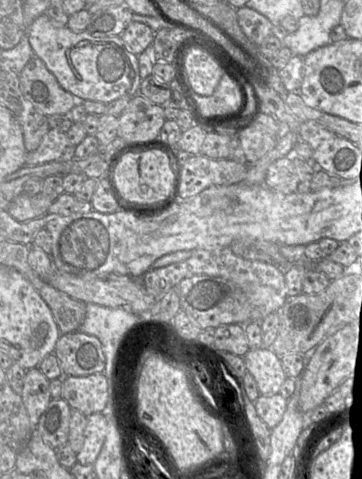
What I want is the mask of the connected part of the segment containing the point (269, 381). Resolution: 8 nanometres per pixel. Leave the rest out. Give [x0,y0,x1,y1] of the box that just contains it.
[243,348,287,396]

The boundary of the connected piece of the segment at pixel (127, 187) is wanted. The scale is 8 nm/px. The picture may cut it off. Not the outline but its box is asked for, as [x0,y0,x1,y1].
[114,150,175,207]

